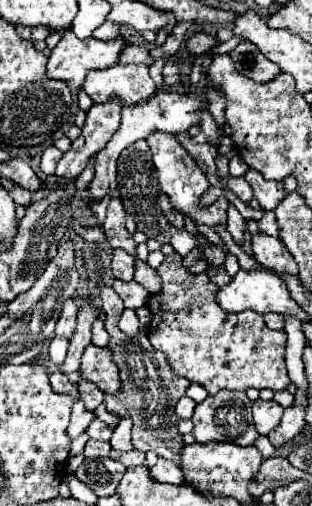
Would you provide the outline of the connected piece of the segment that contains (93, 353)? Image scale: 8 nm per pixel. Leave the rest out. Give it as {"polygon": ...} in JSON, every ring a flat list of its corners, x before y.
{"polygon":[[88,345,82,355,80,375,88,381,92,381,102,393,106,395,118,395,122,381,118,377,118,367,112,361,112,351,106,347]]}

